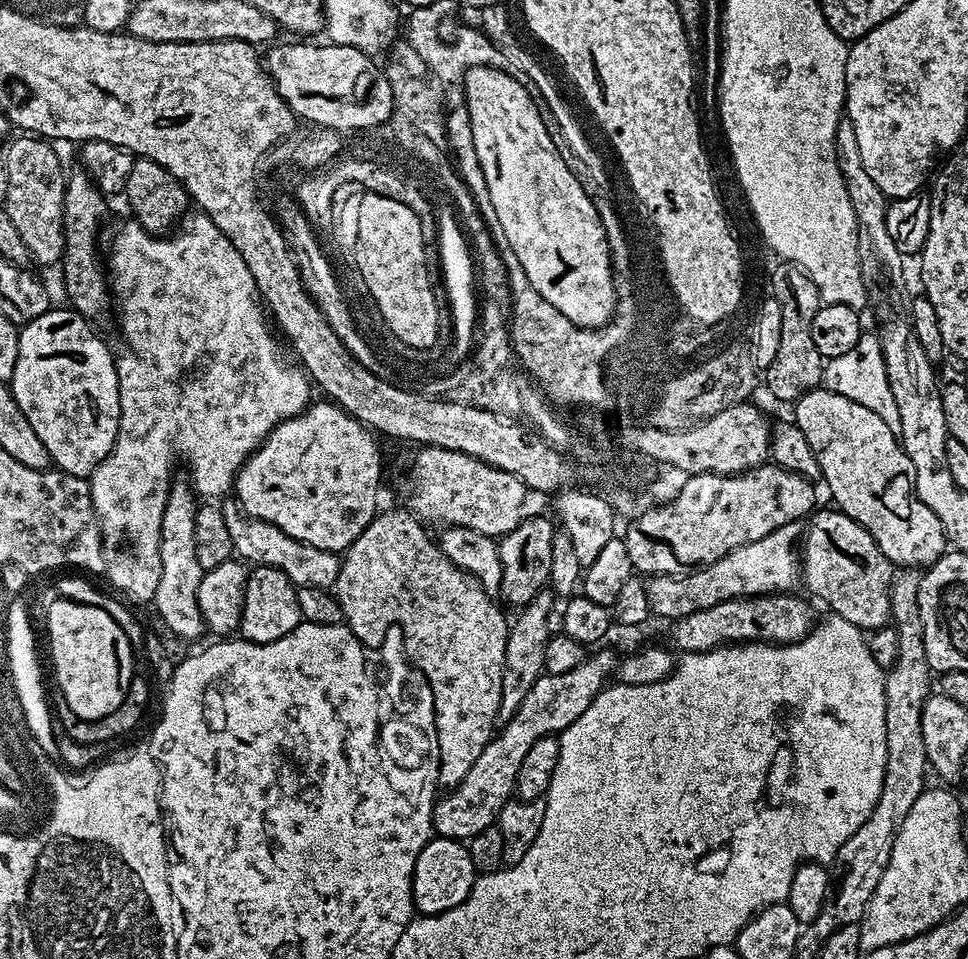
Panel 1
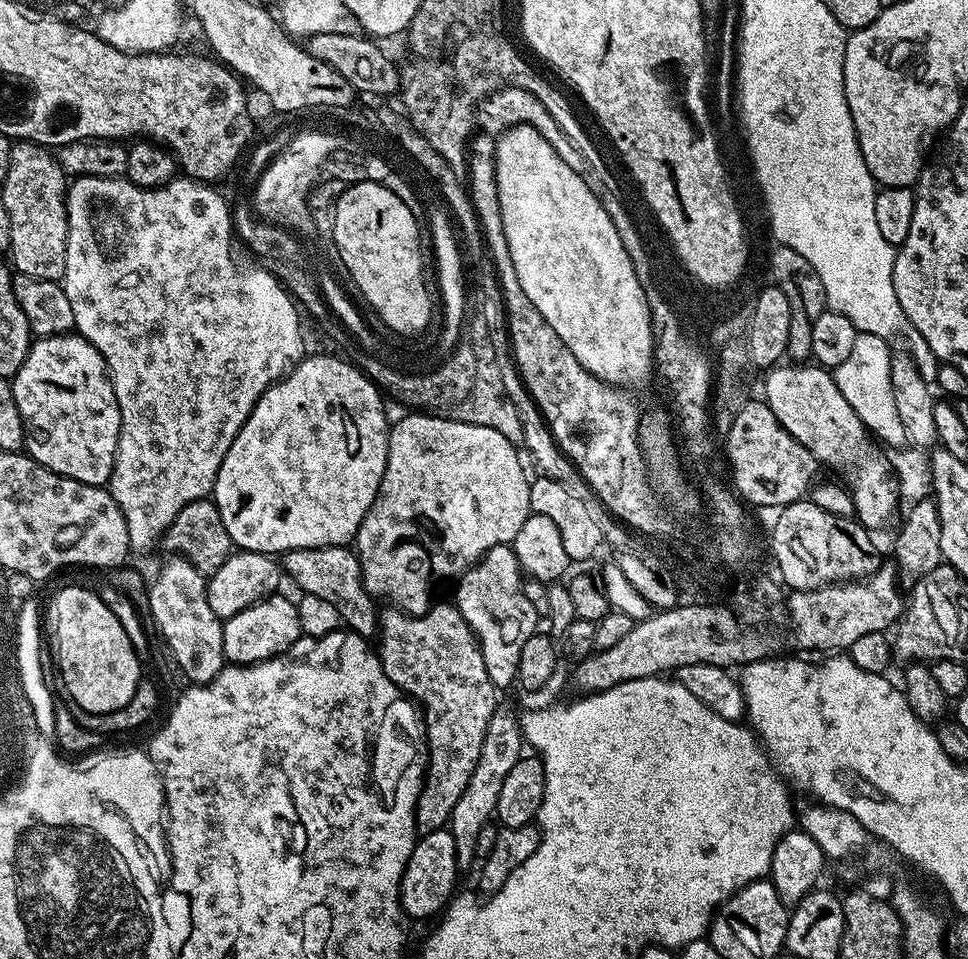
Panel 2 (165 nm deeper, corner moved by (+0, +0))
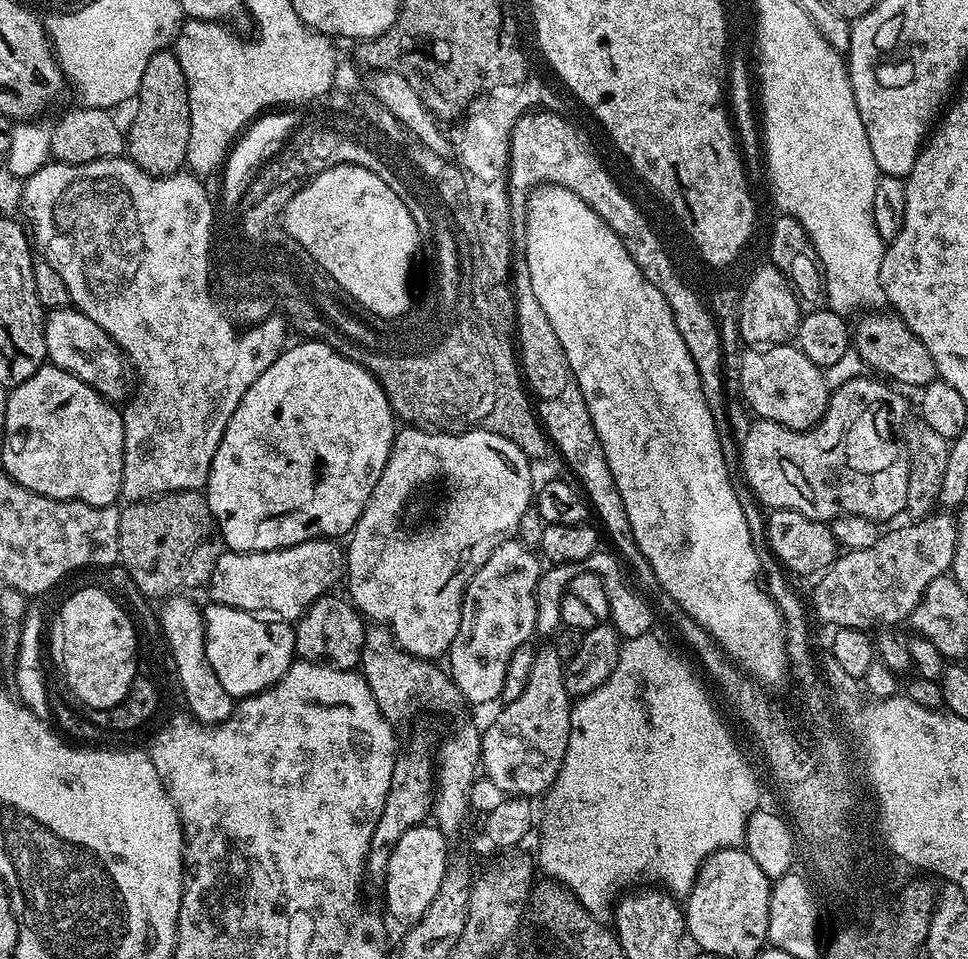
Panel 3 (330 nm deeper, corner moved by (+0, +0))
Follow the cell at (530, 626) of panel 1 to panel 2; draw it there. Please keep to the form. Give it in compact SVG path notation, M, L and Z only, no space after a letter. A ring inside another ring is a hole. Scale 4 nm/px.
M497 706L490 718L490 726L486 726L486 738L482 738L482 754L478 754L478 766L474 766L474 774L470 774L470 782L466 790L462 790L462 798L458 798L446 825L447 831L451 832L454 838L457 869L464 870L471 866L472 860L477 859L478 834L482 826L486 826L493 819L502 782L506 779L506 774L510 774L514 762L520 760L520 747L525 747L525 744L519 715L504 706Z

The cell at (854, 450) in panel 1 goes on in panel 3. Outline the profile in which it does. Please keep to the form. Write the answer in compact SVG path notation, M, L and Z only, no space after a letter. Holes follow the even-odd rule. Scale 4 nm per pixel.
M791 343L756 346L746 352L739 357L740 392L759 419L778 422L795 432L807 432L821 420L830 395L825 369L814 366Z

